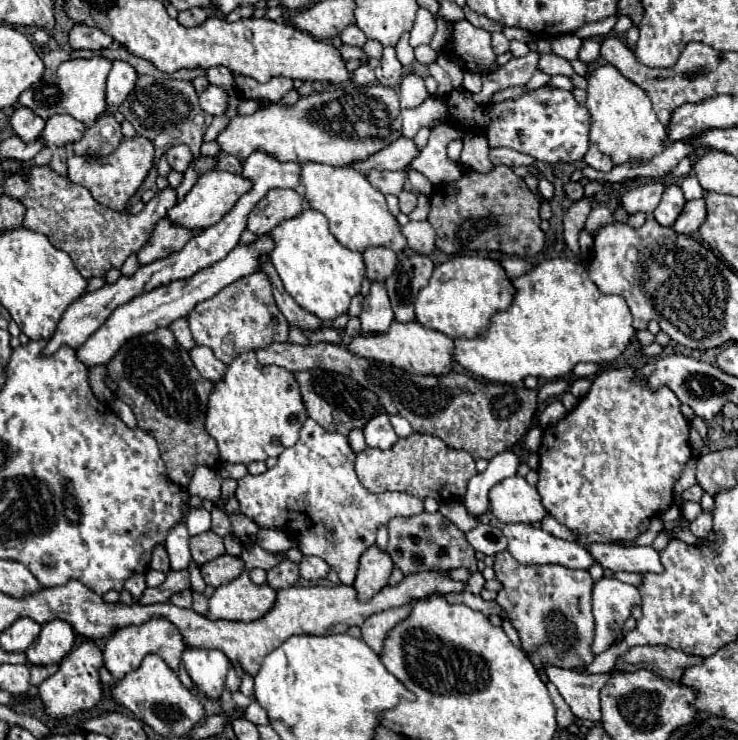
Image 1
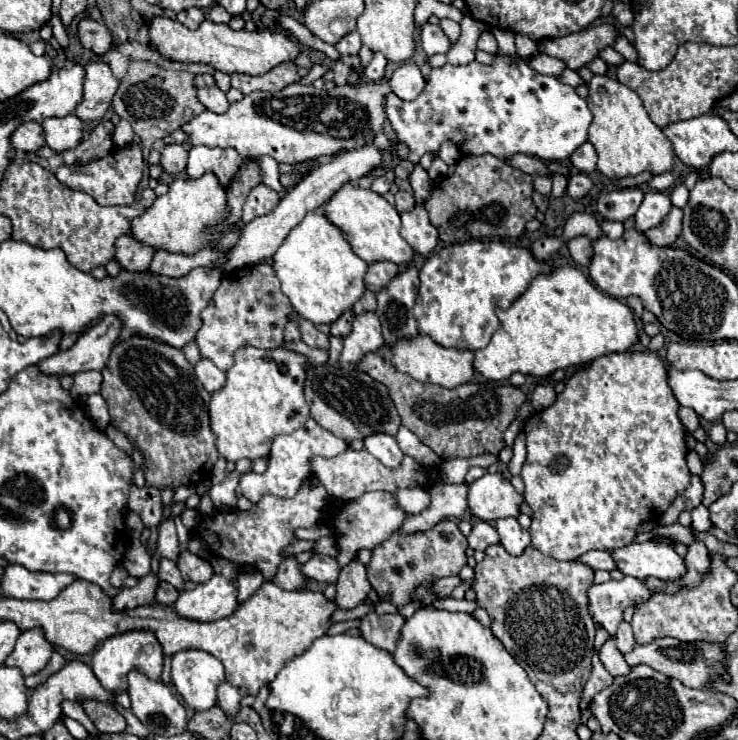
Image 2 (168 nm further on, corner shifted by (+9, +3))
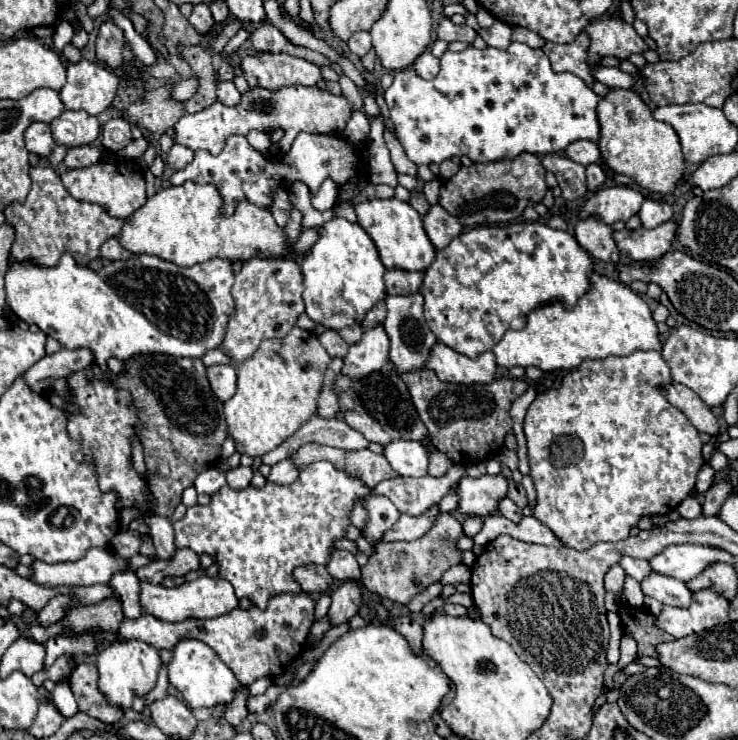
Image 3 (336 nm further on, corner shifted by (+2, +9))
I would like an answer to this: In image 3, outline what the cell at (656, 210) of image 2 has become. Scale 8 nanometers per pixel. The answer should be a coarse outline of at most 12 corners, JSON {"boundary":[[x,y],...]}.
{"boundary":[[647,198],[637,216],[643,228],[671,220],[667,202]]}

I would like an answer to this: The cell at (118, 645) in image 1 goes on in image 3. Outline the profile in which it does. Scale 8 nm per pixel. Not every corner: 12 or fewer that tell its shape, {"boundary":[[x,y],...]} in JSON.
{"boundary":[[139,640],[97,654],[99,690],[131,708],[155,688],[159,652]]}

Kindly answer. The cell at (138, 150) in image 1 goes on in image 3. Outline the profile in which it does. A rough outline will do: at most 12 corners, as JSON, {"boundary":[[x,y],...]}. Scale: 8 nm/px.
{"boundary":[[121,156],[65,170],[73,198],[129,218],[147,200],[139,166]]}

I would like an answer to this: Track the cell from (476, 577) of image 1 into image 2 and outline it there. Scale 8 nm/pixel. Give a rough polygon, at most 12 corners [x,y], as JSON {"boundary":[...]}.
{"boundary":[[460,576],[436,580],[436,594],[450,596],[450,592],[462,582]]}

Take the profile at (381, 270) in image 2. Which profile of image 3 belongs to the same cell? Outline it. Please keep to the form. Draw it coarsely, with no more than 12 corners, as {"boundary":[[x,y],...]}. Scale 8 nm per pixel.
{"boundary":[[387,270],[387,294],[411,296],[421,290],[421,272]]}

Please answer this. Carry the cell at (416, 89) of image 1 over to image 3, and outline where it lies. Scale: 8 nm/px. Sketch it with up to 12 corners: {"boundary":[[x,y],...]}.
{"boundary":[[425,50],[413,68],[425,80],[439,74],[439,58]]}

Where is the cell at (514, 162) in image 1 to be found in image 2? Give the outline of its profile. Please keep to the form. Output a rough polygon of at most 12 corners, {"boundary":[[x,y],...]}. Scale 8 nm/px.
{"boundary":[[516,154],[506,160],[532,176],[552,176],[540,158]]}

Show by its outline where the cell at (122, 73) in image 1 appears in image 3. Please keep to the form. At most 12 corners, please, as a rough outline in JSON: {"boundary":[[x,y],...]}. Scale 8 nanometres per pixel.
{"boundary":[[69,64],[59,92],[65,110],[97,116],[119,80],[111,68]]}

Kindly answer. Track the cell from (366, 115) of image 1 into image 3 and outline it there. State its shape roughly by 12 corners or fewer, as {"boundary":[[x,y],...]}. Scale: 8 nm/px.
{"boundary":[[255,88],[233,108],[181,116],[175,142],[219,154],[227,136],[343,132],[353,110],[327,90]]}

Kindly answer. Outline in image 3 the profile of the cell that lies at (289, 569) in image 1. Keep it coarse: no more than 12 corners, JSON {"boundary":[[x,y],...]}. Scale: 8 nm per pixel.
{"boundary":[[297,568],[295,578],[307,594],[321,594],[333,584],[327,568]]}

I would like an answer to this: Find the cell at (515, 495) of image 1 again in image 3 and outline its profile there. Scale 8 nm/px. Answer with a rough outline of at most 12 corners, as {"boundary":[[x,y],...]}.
{"boundary":[[463,476],[457,512],[489,516],[507,494],[507,478]]}

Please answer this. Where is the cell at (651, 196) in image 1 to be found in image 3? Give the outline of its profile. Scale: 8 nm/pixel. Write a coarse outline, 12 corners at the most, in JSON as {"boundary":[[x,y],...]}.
{"boundary":[[627,186],[601,188],[577,216],[611,226],[635,216],[643,194]]}

